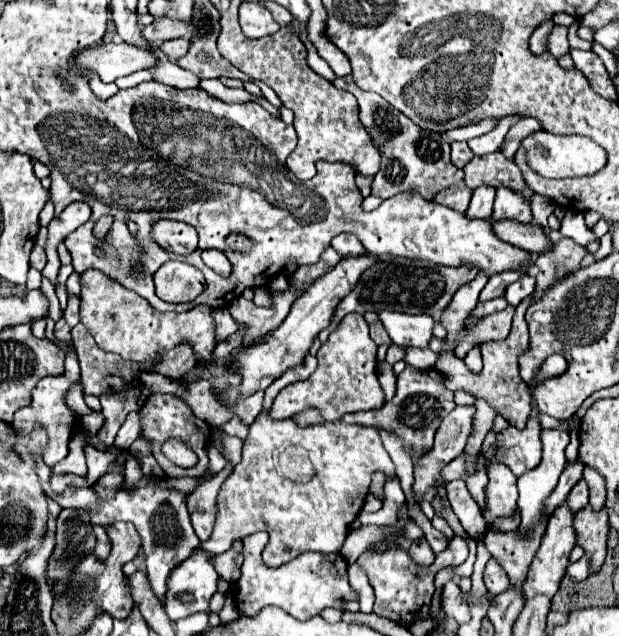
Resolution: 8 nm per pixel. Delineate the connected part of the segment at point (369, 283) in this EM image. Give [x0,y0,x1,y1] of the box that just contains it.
[318,256,478,342]

